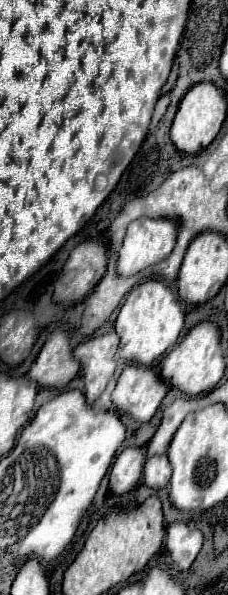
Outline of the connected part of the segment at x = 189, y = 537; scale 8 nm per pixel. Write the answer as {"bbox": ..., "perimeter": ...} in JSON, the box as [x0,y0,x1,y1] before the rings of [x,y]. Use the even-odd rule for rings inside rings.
{"bbox":[165,521,203,571],"perimeter":[[[175,521],[167,527],[165,547],[181,571],[191,567],[201,545],[203,545],[203,535],[197,527],[189,525],[185,521]]]}

